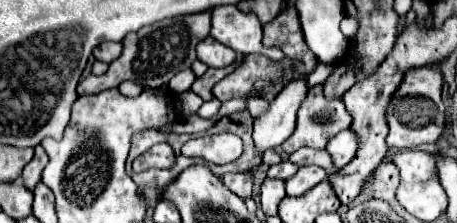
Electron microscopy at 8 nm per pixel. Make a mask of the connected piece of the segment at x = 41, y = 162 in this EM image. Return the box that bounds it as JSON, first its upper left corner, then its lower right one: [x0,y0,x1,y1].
[22,146,48,190]

